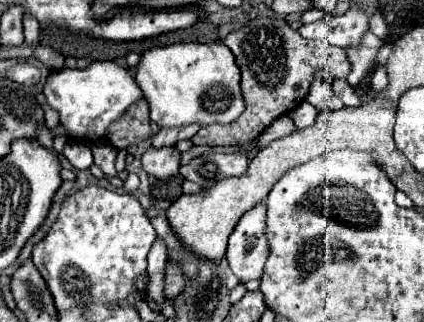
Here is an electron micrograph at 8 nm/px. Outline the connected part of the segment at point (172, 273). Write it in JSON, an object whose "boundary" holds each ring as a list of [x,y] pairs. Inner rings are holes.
{"boundary":[[[167,263],[167,277],[165,277],[165,295],[167,295],[167,299],[173,299],[175,295],[179,295],[183,285],[185,285],[183,275],[171,263]]]}

